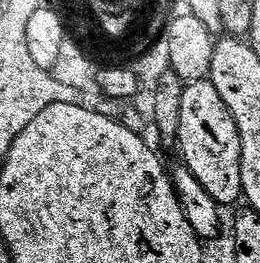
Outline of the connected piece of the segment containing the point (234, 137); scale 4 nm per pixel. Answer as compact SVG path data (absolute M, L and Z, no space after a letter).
M211 79L185 83L182 94L181 125L177 134L178 149L184 155L182 164L189 168L203 189L220 206L241 203L244 195L242 186L242 142L238 126L222 102L222 94L214 90Z

